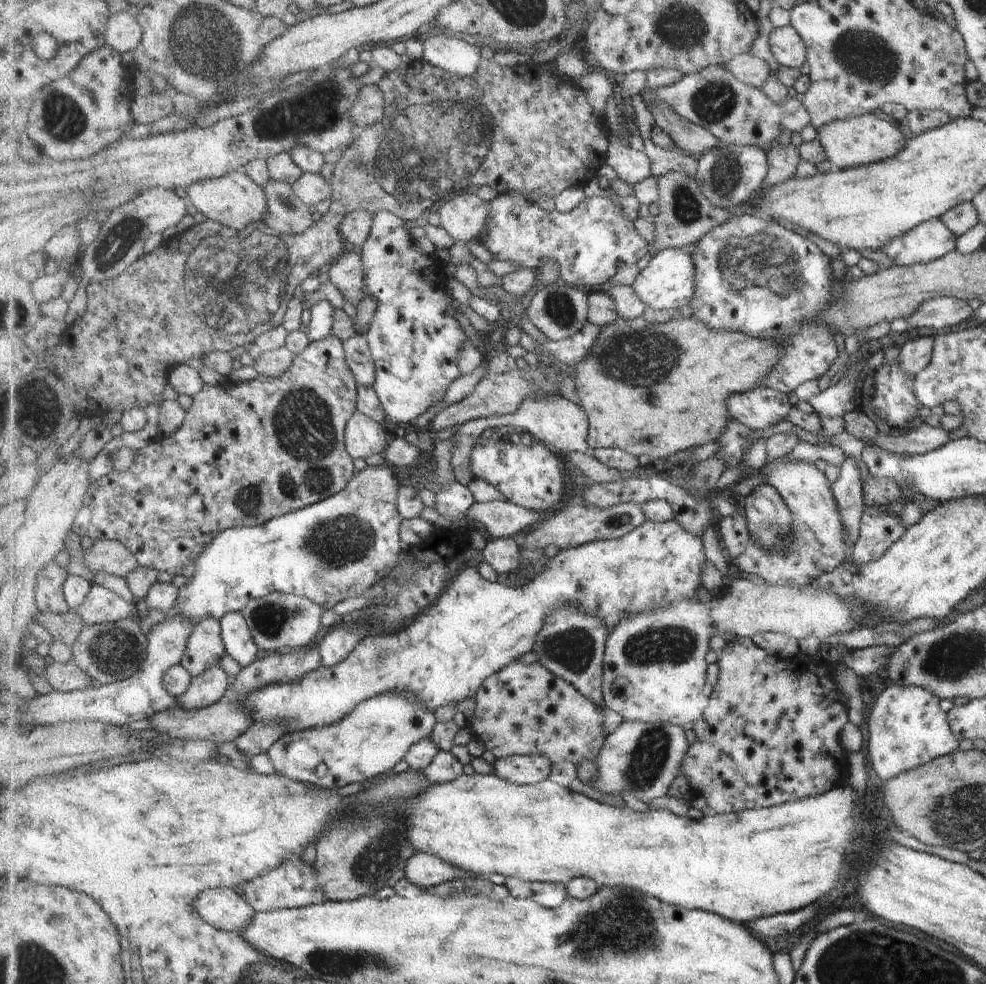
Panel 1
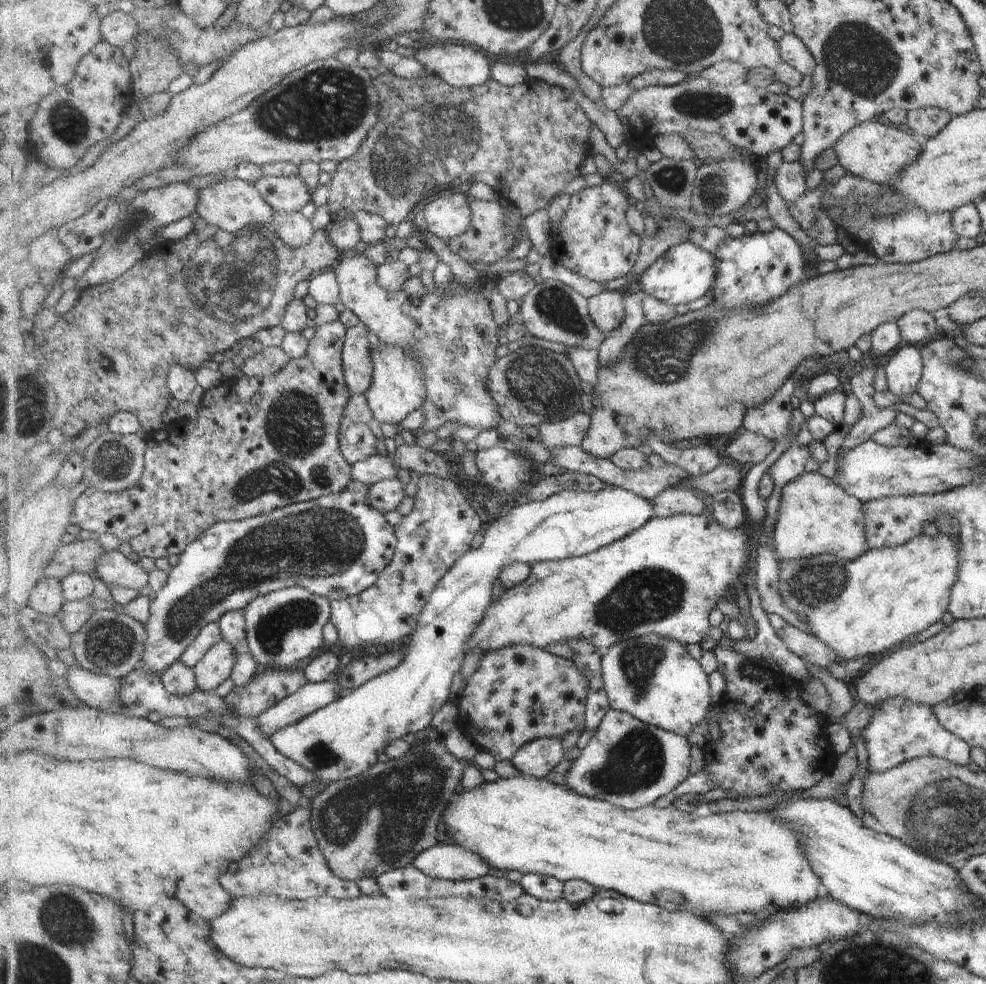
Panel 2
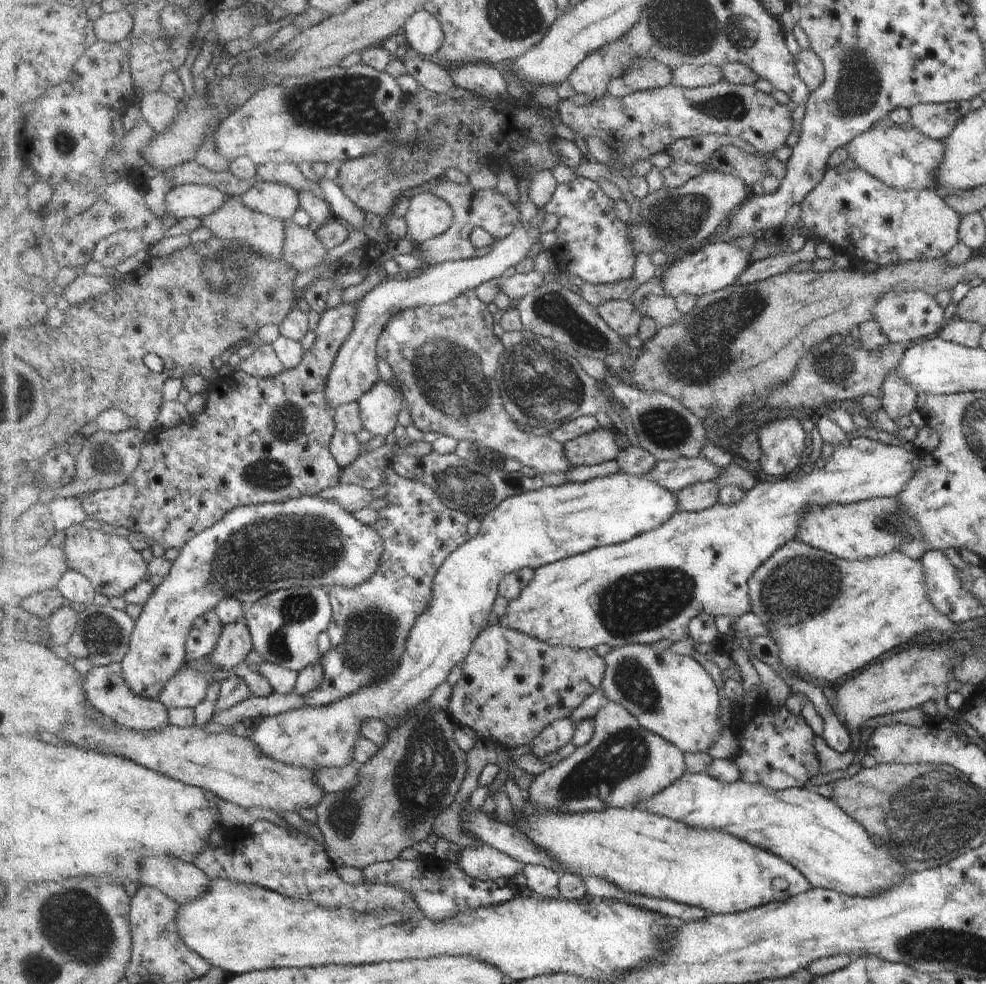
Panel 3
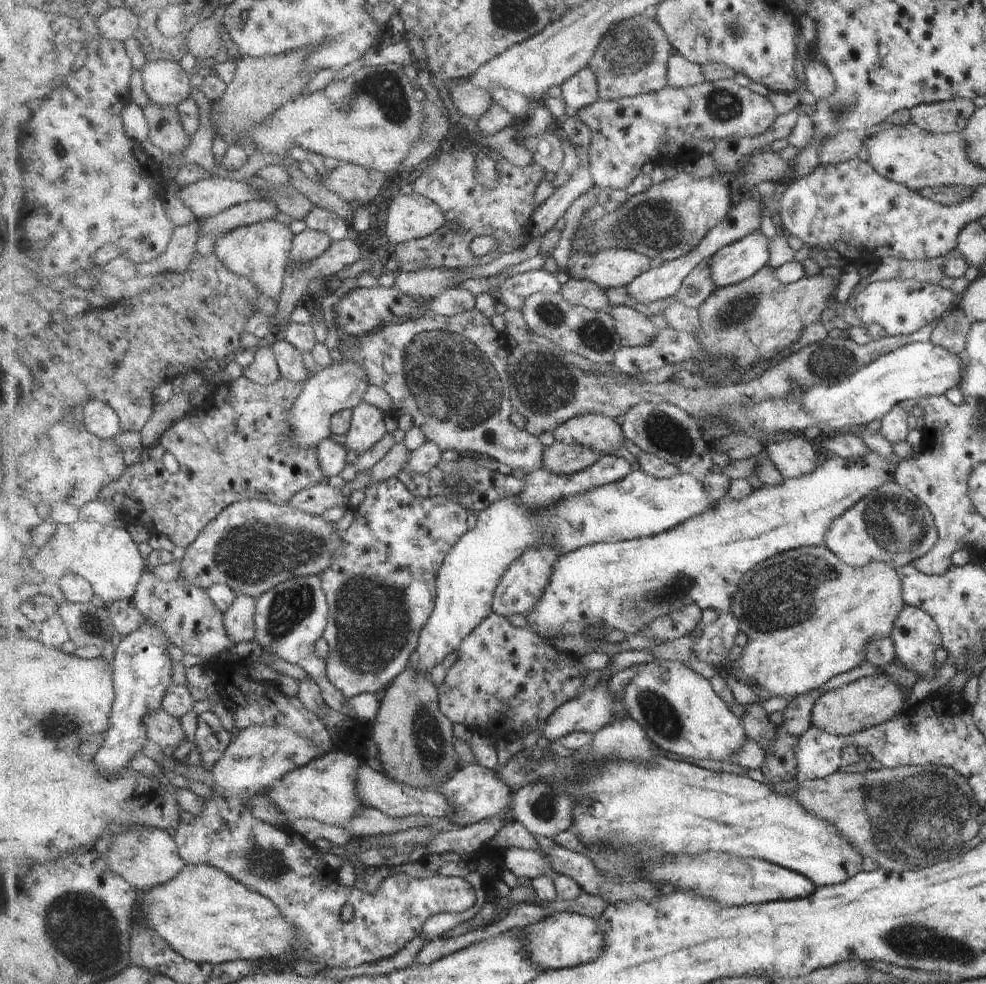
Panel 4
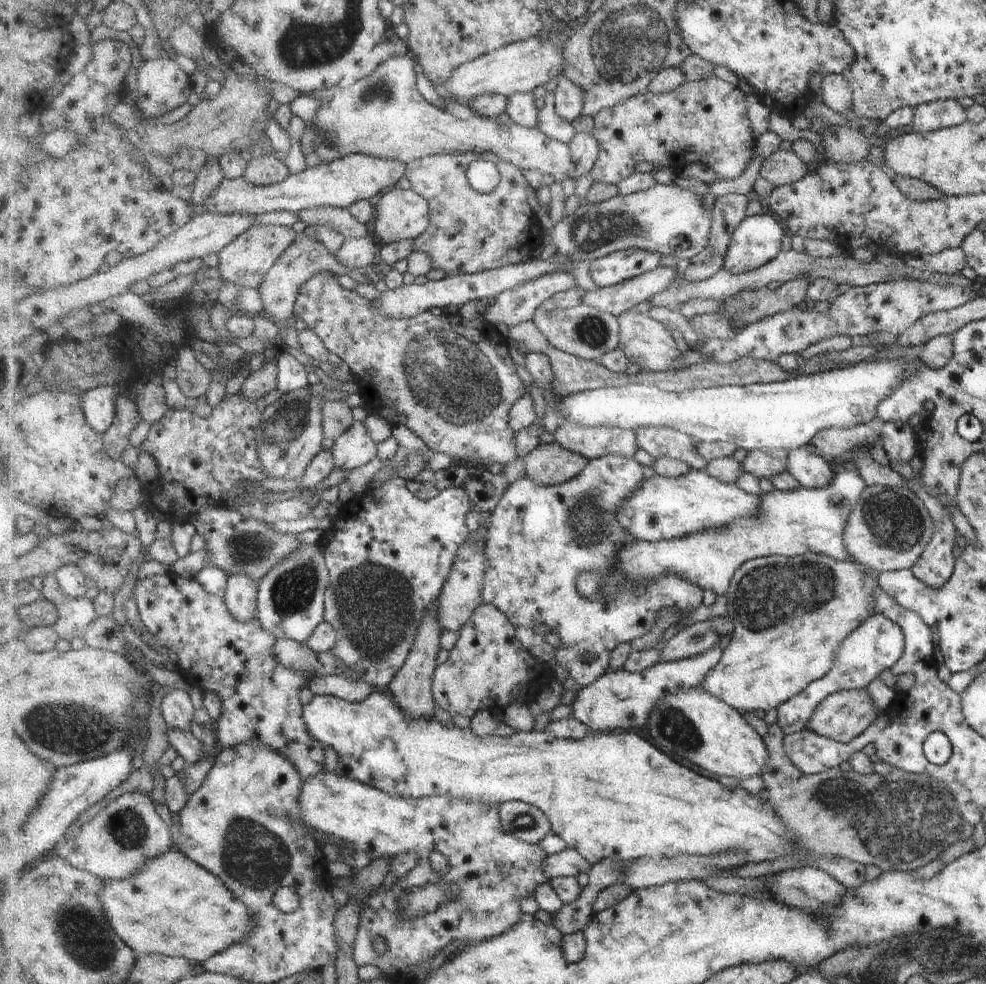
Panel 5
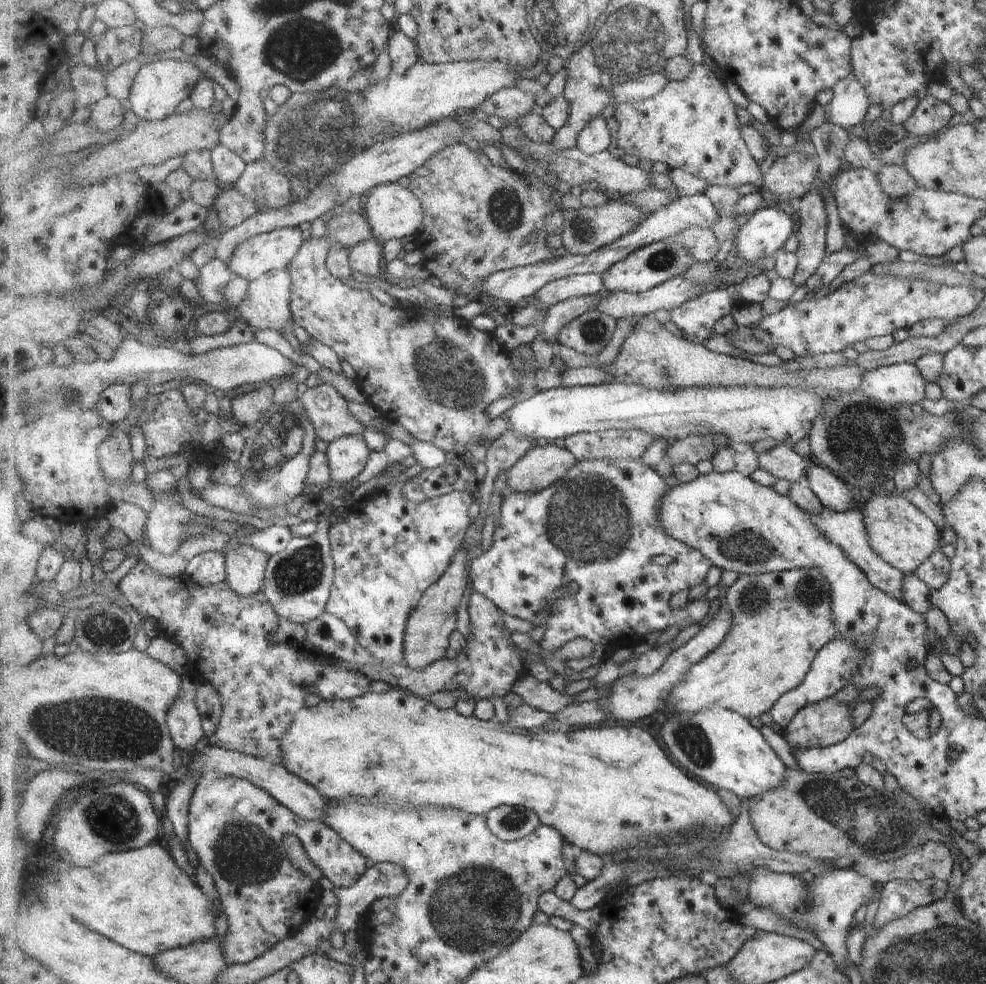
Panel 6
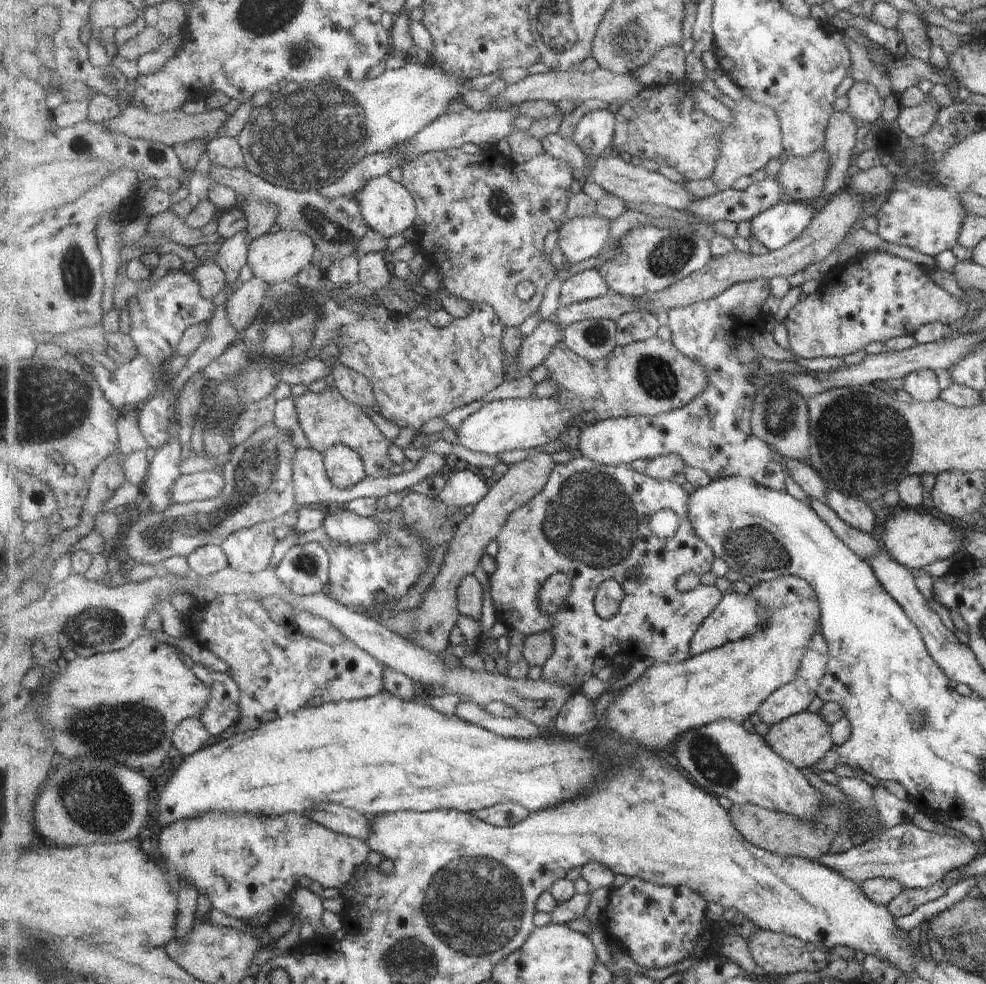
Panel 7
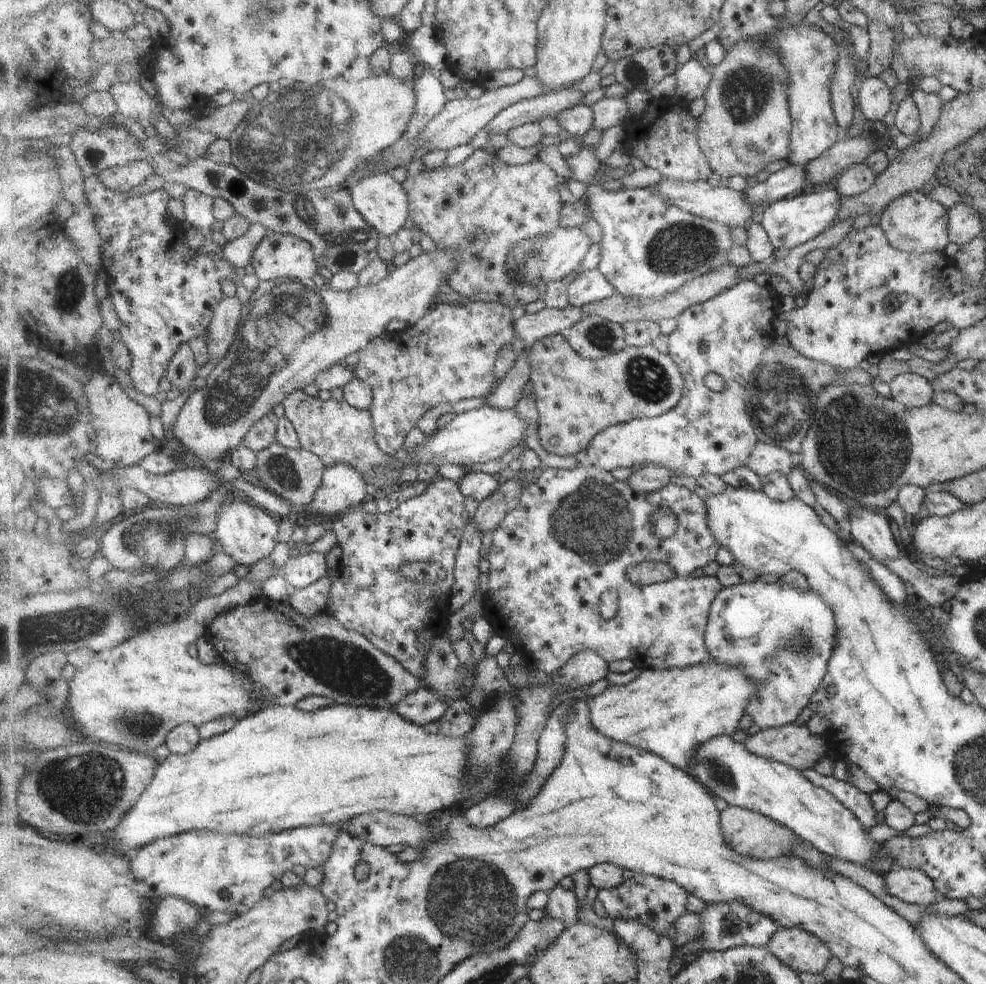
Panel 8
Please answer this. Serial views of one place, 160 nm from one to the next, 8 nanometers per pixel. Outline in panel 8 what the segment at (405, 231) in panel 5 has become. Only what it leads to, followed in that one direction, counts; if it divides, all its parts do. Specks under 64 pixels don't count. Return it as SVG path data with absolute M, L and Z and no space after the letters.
M390 172L377 173L350 184L350 194L357 210L371 227L375 227L385 237L394 237L410 218L410 202L403 182L391 177Z

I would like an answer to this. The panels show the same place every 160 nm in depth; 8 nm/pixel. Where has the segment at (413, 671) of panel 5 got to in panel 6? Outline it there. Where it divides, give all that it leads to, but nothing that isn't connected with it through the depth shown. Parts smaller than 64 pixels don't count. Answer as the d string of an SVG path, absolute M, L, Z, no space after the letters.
M463 548L459 551L445 574L427 591L420 600L419 606L409 617L406 630L406 660L410 669L423 671L431 663L444 659L449 650L451 634L457 630L457 610L467 588L467 554Z

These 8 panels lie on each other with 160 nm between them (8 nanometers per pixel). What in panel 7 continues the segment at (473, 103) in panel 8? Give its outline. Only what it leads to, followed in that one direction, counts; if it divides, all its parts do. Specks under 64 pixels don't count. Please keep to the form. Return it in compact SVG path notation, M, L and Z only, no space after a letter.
M599 67L597 70L588 73L578 73L577 71L549 71L537 75L528 75L523 80L508 86L501 94L495 96L496 108L510 108L511 105L518 105L527 101L549 101L552 103L559 100L583 101L597 98L609 104L622 105L632 101L641 94L644 88L642 82L633 75L618 75L607 69Z

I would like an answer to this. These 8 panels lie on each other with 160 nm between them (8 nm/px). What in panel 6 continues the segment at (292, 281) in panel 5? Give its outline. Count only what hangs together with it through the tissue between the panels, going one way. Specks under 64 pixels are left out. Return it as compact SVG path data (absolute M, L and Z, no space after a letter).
M290 266L285 267L282 271L263 274L260 279L249 283L247 298L240 304L238 313L239 317L247 322L253 330L273 328L273 330L282 331L282 336L297 353L308 353L306 345L297 340L297 336L295 336L295 332L293 331L296 324L290 307L292 286Z

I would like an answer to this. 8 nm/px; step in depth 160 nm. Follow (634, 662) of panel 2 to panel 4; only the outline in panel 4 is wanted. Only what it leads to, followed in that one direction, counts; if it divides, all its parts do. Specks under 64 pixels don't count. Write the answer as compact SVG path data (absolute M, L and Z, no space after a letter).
M657 659L647 666L642 666L627 684L624 696L631 718L635 719L649 734L648 737L665 752L695 760L721 760L731 763L731 756L741 748L745 738L748 738L743 721L719 698L711 682L681 662Z

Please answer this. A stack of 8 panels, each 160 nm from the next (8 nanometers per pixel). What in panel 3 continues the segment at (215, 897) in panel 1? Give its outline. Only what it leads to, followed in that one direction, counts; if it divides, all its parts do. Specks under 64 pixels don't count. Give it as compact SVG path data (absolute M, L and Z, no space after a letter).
M149 857L142 867L141 883L156 886L184 905L203 897L212 880L197 865L177 857Z

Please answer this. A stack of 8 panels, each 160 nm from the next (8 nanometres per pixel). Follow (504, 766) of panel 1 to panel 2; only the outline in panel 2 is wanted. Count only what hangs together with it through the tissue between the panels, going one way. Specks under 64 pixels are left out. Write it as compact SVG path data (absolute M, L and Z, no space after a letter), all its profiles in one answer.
M542 738L521 747L509 761L519 774L546 779L561 764L563 754L563 740Z

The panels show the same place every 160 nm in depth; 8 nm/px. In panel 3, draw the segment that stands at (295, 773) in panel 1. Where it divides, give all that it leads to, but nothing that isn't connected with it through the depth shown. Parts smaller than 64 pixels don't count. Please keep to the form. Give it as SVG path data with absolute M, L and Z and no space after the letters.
M621 471L617 472L615 475L597 477L593 480L585 481L584 483L567 483L566 485L556 487L543 487L538 491L526 492L504 500L500 504L499 508L492 510L490 513L487 513L483 518L481 518L481 527L479 533L473 538L469 539L469 542L466 542L463 546L460 546L455 552L452 552L444 562L444 566L440 568L433 585L433 600L430 606L426 608L426 611L421 613L420 618L416 620L416 626L412 628L412 632L408 638L406 652L403 654L402 661L395 670L392 670L385 678L379 679L376 683L368 684L367 687L365 687L362 691L359 691L356 695L348 696L348 698L345 698L342 701L337 701L329 706L307 706L300 709L291 709L272 717L265 717L250 727L250 738L253 739L256 747L259 747L264 755L267 755L269 758L279 761L280 763L307 767L313 771L320 769L321 767L335 767L336 769L344 769L351 764L355 764L353 754L355 754L355 742L357 742L357 738L359 738L359 736L362 736L362 721L365 719L381 719L385 718L385 716L389 716L393 720L397 720L399 718L405 719L411 716L416 711L417 707L421 707L421 705L428 702L428 700L433 696L435 689L439 688L439 686L441 686L447 680L449 672L451 672L451 670L453 670L457 664L463 664L464 660L472 651L472 646L475 644L480 632L487 628L487 624L489 624L489 614L493 612L493 606L495 606L495 600L497 600L497 598L495 598L495 594L499 591L501 581L508 574L517 572L518 570L524 568L532 568L533 570L537 570L545 565L583 554L584 552L593 550L594 548L621 544L631 540L632 538L635 538L636 536L639 536L640 534L643 534L644 532L658 529L663 523L667 523L677 511L681 511L679 497L677 497L676 494L677 493L672 493L669 489L666 489L663 485L660 485L656 481L649 480L645 476L640 477L639 475L630 475Z

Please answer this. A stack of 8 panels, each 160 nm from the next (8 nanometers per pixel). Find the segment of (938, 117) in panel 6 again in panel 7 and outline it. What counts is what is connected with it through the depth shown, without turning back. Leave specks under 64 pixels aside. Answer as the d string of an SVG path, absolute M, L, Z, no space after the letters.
M925 102L914 107L900 105L897 126L905 136L914 140L922 137L935 122L938 113L938 106L935 102Z

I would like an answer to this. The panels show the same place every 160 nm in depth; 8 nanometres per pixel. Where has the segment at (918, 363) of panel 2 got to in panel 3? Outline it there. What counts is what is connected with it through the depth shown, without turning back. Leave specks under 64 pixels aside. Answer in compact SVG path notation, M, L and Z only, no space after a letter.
M888 371L882 379L881 404L888 417L896 422L901 416L907 416L913 409L915 397L914 390L902 382L893 371Z

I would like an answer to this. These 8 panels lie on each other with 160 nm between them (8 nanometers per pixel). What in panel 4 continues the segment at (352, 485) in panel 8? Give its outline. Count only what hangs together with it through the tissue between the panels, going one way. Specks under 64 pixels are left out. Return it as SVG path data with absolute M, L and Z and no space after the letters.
M367 402L359 404L352 412L352 428L346 435L344 445L346 449L353 450L359 455L373 448L387 434L385 416L388 413Z

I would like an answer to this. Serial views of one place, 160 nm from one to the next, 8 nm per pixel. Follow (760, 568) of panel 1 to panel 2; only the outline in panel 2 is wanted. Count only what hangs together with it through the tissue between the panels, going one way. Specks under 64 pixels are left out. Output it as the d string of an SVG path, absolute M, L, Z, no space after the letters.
M801 473L782 488L774 534L774 558L792 561L803 557L833 555L853 560L867 548L864 541L864 514L857 497L848 495L832 479L821 474Z

